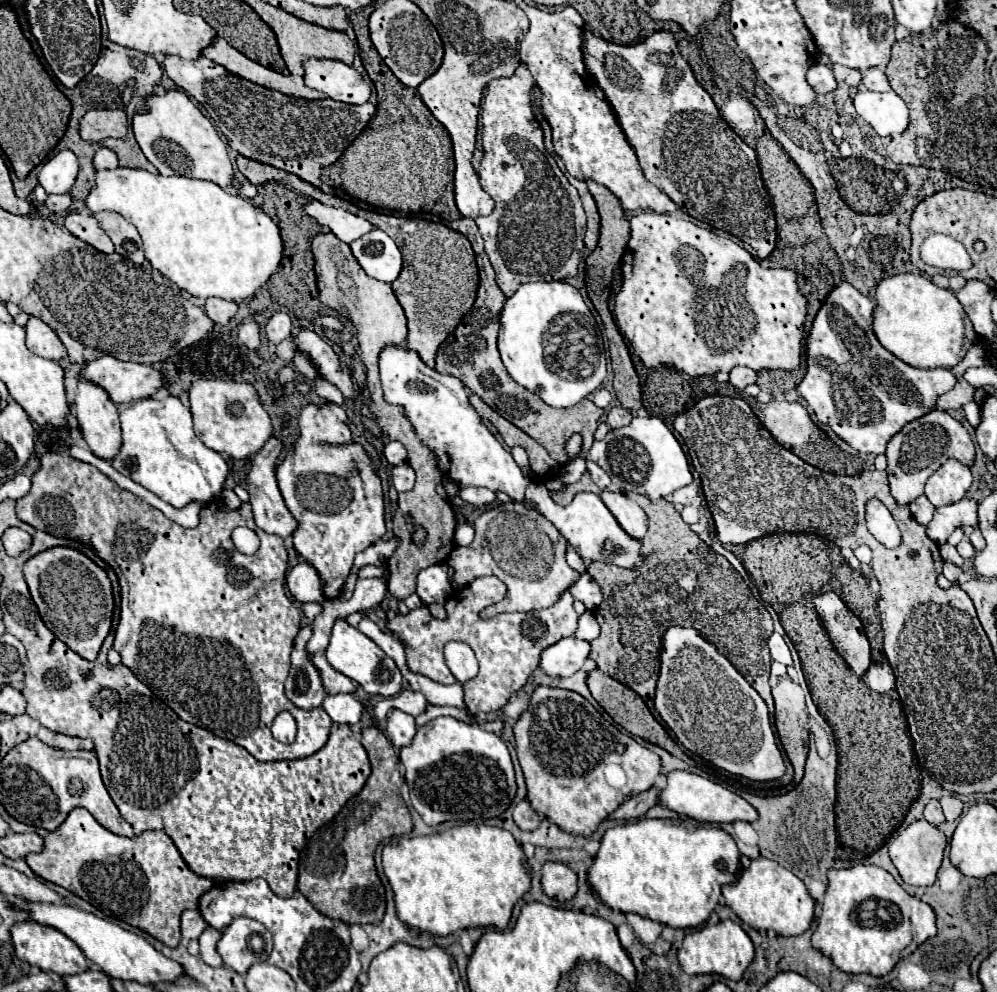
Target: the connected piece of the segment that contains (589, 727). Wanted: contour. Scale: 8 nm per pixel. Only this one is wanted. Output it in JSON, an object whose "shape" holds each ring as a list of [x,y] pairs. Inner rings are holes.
{"shape":[[[536,687],[528,709],[514,725],[514,741],[526,777],[530,807],[572,835],[590,837],[626,797],[648,791],[660,773],[658,755],[636,743],[628,733],[622,735],[580,693],[560,687]],[[534,715],[538,717],[536,749],[532,743]]]}

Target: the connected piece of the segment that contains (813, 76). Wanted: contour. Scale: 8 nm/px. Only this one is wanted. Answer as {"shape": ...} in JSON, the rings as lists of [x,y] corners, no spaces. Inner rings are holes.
{"shape":[[[820,63],[812,65],[812,69],[808,69],[806,81],[816,93],[830,93],[836,89],[834,73],[826,65],[820,65]]]}

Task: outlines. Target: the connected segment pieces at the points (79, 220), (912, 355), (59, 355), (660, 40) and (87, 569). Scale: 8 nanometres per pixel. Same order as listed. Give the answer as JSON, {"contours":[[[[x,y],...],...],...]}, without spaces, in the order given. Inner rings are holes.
{"contours":[[[[70,213],[64,221],[64,227],[84,243],[105,254],[114,253],[115,248],[108,235],[98,227],[98,221],[88,213]]],[[[912,273],[892,275],[878,283],[872,329],[884,349],[888,349],[890,353],[894,353],[898,359],[902,359],[912,367],[950,369],[964,357],[964,309],[960,307],[956,295],[950,289],[940,289],[922,275],[912,275]]],[[[30,317],[26,323],[26,347],[44,359],[60,361],[66,357],[66,349],[58,335],[38,317]]],[[[584,31],[584,39],[582,39],[582,47],[584,47],[584,63],[588,67],[588,73],[598,81],[600,89],[604,91],[606,99],[610,101],[614,113],[618,115],[618,121],[622,125],[622,131],[624,135],[628,137],[628,141],[632,143],[636,155],[638,155],[638,161],[640,161],[640,167],[642,167],[642,173],[644,177],[654,183],[660,191],[664,191],[674,203],[678,209],[682,209],[686,215],[694,217],[694,219],[702,219],[704,223],[708,223],[710,227],[714,229],[722,229],[738,239],[742,239],[746,245],[750,245],[756,253],[758,259],[766,259],[774,245],[776,245],[776,221],[774,221],[774,211],[772,211],[772,205],[770,205],[770,199],[766,199],[766,189],[764,189],[764,183],[760,179],[760,167],[758,167],[758,161],[756,161],[756,153],[730,129],[728,131],[728,125],[724,123],[724,119],[720,117],[712,97],[702,89],[702,85],[694,79],[694,73],[690,69],[690,65],[682,59],[682,55],[678,53],[678,45],[676,45],[676,39],[672,33],[668,31],[656,31],[652,33],[650,37],[646,37],[642,43],[636,43],[636,45],[616,45],[616,43],[610,43],[598,35],[594,35],[592,31]]],[[[54,547],[28,559],[24,577],[46,627],[80,657],[94,661],[110,631],[114,613],[114,597],[106,573],[80,551]]]]}

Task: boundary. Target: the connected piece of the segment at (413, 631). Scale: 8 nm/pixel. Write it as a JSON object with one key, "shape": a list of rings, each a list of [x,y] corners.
{"shape":[[[496,577],[474,579],[470,585],[466,585],[462,591],[458,591],[448,599],[446,603],[448,617],[444,621],[434,619],[426,605],[410,611],[408,615],[396,615],[394,619],[386,621],[386,627],[398,641],[402,641],[406,649],[406,663],[410,671],[426,675],[428,679],[442,685],[452,685],[456,681],[444,661],[444,645],[448,641],[462,641],[470,645],[480,663],[478,675],[462,683],[464,703],[472,715],[494,713],[502,709],[508,703],[508,699],[526,685],[530,673],[540,663],[540,653],[546,647],[558,643],[560,639],[572,637],[578,623],[570,591],[564,591],[560,601],[548,609],[532,613],[506,613],[484,621],[480,619],[480,611],[486,605],[490,605],[490,587],[494,585],[502,585],[502,581]]]}

